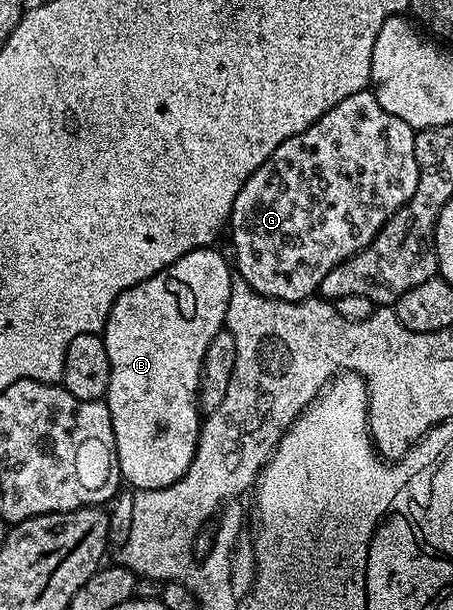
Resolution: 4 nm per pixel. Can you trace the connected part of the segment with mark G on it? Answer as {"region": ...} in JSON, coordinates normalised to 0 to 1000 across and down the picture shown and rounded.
{"region":[[[821,148],[773,154],[773,161],[755,161],[746,174],[711,187],[711,193],[702,193],[702,200],[684,205],[673,216],[649,220],[649,226],[631,226],[631,233],[623,233],[623,239],[614,239],[614,246],[605,246],[605,252],[596,252],[596,259],[587,259],[587,266],[578,266],[578,272],[561,279],[561,285],[539,300],[534,311],[525,311],[517,325],[508,375],[512,374],[512,407],[521,411],[517,439],[528,457],[545,462],[570,482],[607,492],[678,492],[695,487],[711,456],[720,456],[720,449],[728,449],[737,436],[746,436],[757,426],[770,426],[784,413],[797,413],[799,408],[810,407],[826,389],[839,382],[850,364],[914,318],[927,290],[927,274],[914,246],[916,231],[914,211],[896,200],[887,200],[887,193],[870,193],[870,187],[843,180],[828,149]]]}

